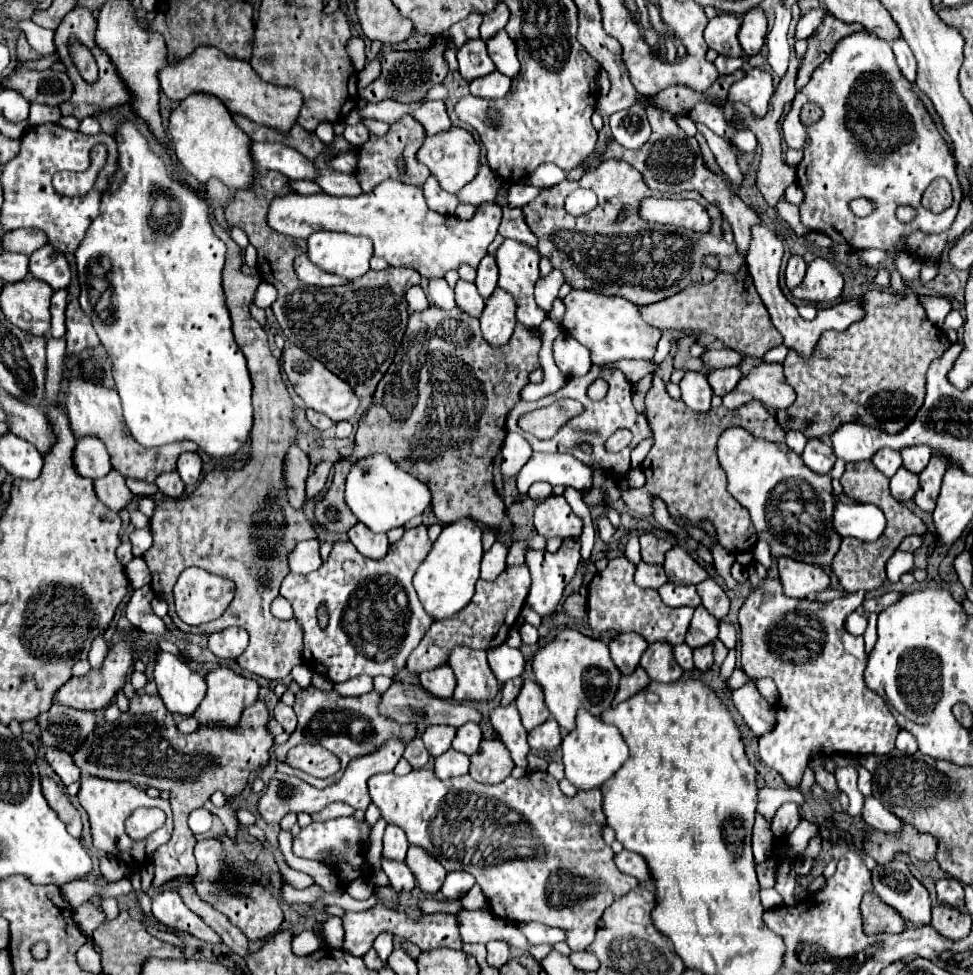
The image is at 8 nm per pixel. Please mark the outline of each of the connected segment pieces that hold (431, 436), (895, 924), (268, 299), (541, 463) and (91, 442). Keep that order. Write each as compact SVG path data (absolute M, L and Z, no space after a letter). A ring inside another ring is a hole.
M430 306L424 312L410 314L400 352L396 352L396 360L392 362L392 368L388 368L388 372L380 380L374 392L372 406L358 422L356 446L352 454L334 464L332 484L326 490L326 494L320 500L316 500L314 516L320 528L330 534L342 534L342 532L348 532L358 522L356 516L352 516L352 510L346 506L346 500L342 496L344 480L356 460L362 460L376 452L384 452L390 456L394 464L398 464L400 468L404 468L408 474L416 476L420 482L424 482L430 488L432 510L440 522L452 524L460 518L472 518L476 522L484 522L490 530L494 530L496 540L502 542L506 548L510 548L514 524L506 512L502 498L494 488L492 460L506 438L504 422L508 412L520 400L518 394L528 384L528 374L540 368L538 352L540 352L540 332L528 330L522 324L516 324L516 330L506 346L492 348L480 334L480 322L468 316L466 312L462 312L460 308L452 308L450 312L444 312L436 306ZM328 504L334 504L340 510L338 522L330 522L326 518L324 508Z
M874 890L864 894L864 900L860 904L862 908L862 916L864 916L864 930L868 934L876 934L876 932L902 932L906 922L902 920L902 916L894 910L888 908L888 904L884 904Z
M260 282L256 288L256 296L254 296L254 304L260 308L268 308L272 306L276 300L276 288L268 282Z
M536 452L532 458L524 464L516 478L516 488L518 492L526 494L528 488L534 482L548 482L552 486L562 484L562 486L574 486L576 490L582 488L592 488L592 472L586 464L576 460L572 454L546 454L546 452Z
M78 438L78 444L74 448L74 460L76 470L92 480L106 476L112 470L106 446L96 438Z

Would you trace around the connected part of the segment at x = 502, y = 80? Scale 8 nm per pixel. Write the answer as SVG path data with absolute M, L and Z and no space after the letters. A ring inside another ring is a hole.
M492 72L488 76L470 82L470 94L478 98L504 98L508 90L510 90L510 78L500 72Z

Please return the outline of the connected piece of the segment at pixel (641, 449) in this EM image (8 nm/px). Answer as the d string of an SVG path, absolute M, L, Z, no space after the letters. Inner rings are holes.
M644 440L644 442L640 442L640 444L632 450L632 468L638 468L638 466L642 464L642 460L646 458L646 454L648 454L650 448L652 448L652 440Z

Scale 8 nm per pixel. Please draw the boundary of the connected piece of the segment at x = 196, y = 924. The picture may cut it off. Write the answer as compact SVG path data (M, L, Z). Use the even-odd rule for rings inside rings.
M162 892L158 896L154 896L152 900L152 912L154 916L166 924L166 926L174 926L178 930L184 930L201 940L209 942L220 941L219 936L210 926L204 924L204 920L200 920L200 916L196 916L182 900L178 892Z

